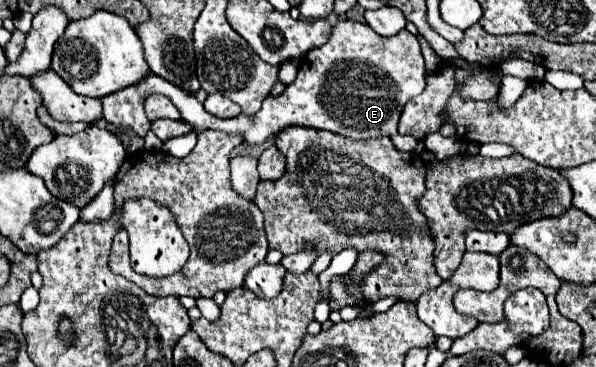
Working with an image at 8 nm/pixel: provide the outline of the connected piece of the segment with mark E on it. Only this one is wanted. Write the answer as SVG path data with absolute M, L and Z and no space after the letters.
M343 20L335 24L335 30L327 44L305 54L299 66L299 74L283 94L269 94L263 100L263 106L257 114L247 116L239 114L235 118L217 118L209 114L195 94L165 82L163 78L149 72L141 82L131 84L117 94L101 98L103 116L107 122L117 126L129 126L137 135L146 136L151 121L144 111L145 98L153 92L163 94L177 104L181 118L193 128L201 130L221 130L227 134L241 134L243 144L253 148L267 142L271 136L277 136L285 128L305 126L315 130L329 130L351 140L369 140L381 136L395 136L397 122L403 106L425 90L425 62L421 56L421 46L409 30L401 30L397 36L385 38L379 36L367 22Z

